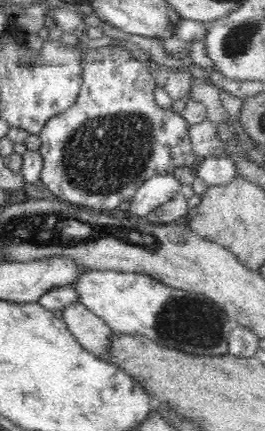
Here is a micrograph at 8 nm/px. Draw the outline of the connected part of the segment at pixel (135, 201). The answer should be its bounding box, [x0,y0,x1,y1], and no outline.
[127,175,181,219]

